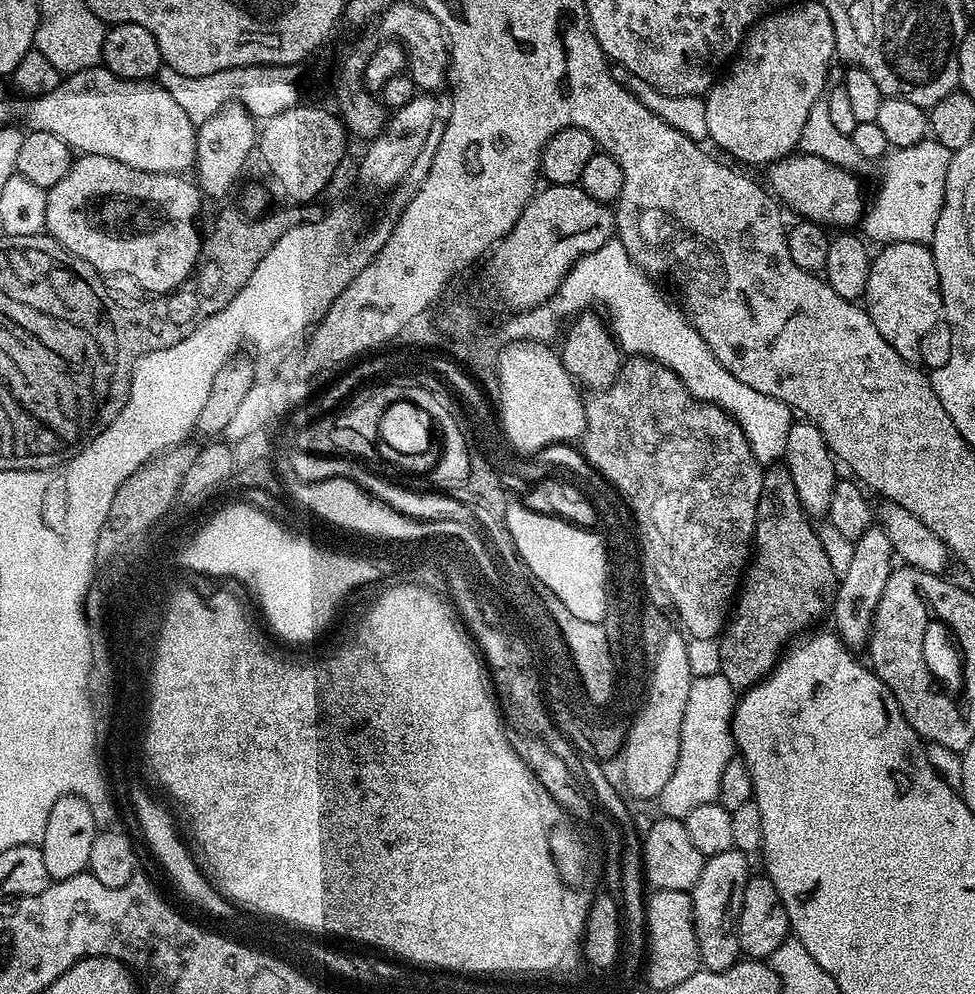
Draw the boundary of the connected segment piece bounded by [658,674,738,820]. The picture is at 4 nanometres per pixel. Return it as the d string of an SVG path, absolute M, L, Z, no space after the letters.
M697 675L690 686L690 698L686 698L686 714L682 718L682 734L678 750L678 766L670 774L670 782L662 786L658 803L665 817L670 820L683 820L690 810L698 806L714 804L718 801L718 786L722 770L737 751L732 738L732 715L736 713L737 689L730 686L725 676Z

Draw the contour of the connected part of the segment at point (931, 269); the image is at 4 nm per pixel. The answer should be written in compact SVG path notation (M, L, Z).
M898 242L883 245L877 252L880 253L872 256L870 278L866 278L863 307L887 344L894 346L904 360L919 361L920 347L928 331L942 320L940 279L931 247L918 242Z

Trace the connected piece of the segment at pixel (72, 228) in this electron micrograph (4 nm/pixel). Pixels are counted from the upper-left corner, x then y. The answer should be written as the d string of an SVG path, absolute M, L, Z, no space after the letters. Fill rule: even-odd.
M77 155L70 170L53 188L47 189L47 235L78 258L90 262L101 274L130 275L148 294L175 292L192 275L200 258L202 235L196 229L202 193L187 175L174 172L134 170L114 158Z

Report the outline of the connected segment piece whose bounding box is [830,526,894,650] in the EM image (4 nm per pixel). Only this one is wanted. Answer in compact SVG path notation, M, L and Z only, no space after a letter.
M873 526L861 537L854 540L854 555L846 574L839 577L836 589L836 601L830 609L830 620L833 620L834 631L847 648L860 650L867 645L868 635L872 629L874 610L878 610L878 598L890 578L894 567L894 549L886 530Z

